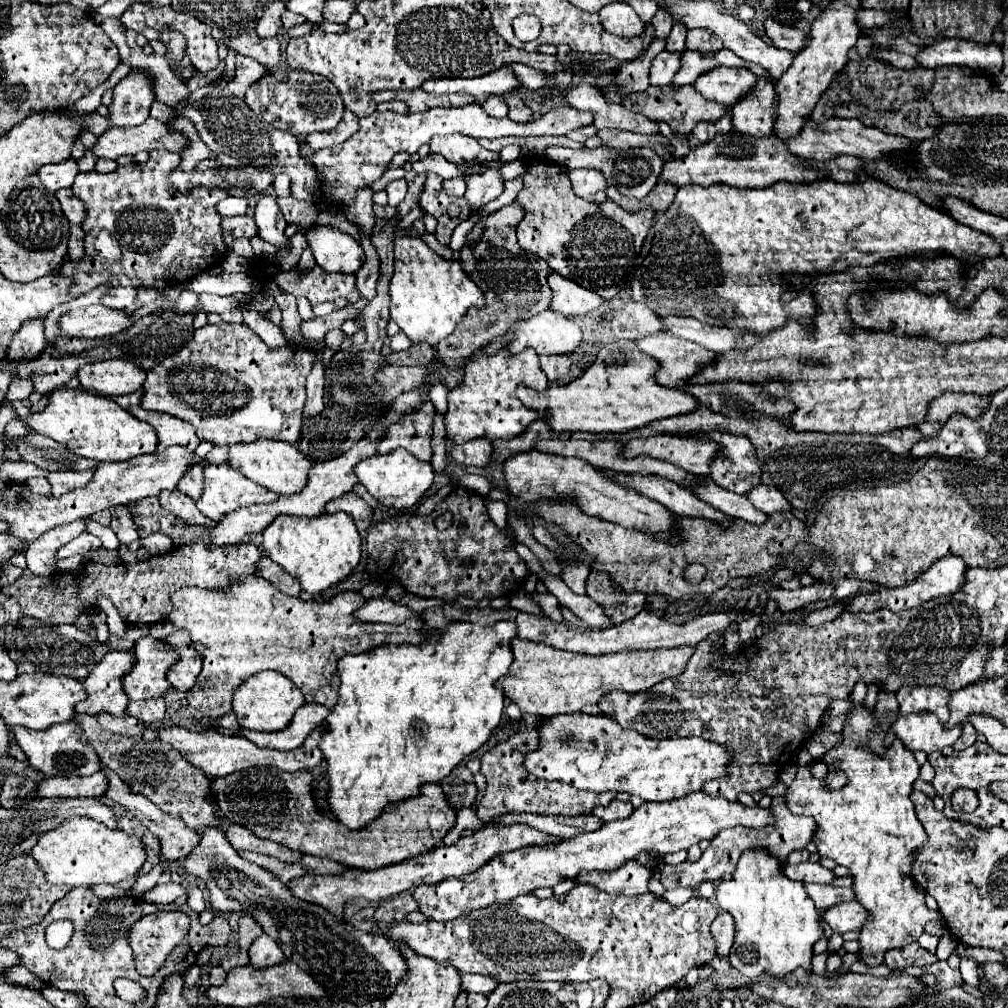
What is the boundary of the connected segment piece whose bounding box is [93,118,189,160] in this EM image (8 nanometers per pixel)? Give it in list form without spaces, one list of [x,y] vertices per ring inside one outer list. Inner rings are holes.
[[[149,118],[147,122],[131,128],[117,128],[113,126],[103,136],[99,136],[93,152],[99,158],[117,160],[123,154],[137,154],[141,150],[167,150],[167,152],[181,152],[187,148],[187,138],[173,130],[167,122],[157,118]]]

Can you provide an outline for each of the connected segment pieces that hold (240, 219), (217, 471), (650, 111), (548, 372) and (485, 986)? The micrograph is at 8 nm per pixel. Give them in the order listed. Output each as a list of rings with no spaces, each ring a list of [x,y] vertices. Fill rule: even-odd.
[[[229,216],[229,218],[223,218],[221,226],[223,226],[223,236],[227,244],[235,238],[257,236],[257,224],[251,216]]]
[[[211,464],[203,476],[205,492],[197,500],[197,508],[213,522],[219,522],[225,514],[237,508],[251,504],[269,504],[279,498],[279,494],[245,478],[229,464]]]
[[[651,86],[647,92],[631,96],[623,106],[627,106],[627,110],[631,110],[631,112],[643,114],[645,118],[649,118],[653,122],[667,122],[673,130],[677,130],[681,134],[691,134],[691,130],[699,122],[717,122],[719,118],[723,118],[727,114],[725,106],[703,98],[693,86],[685,86],[681,90],[673,90],[671,86],[663,86],[663,88]]]
[[[541,356],[541,370],[549,382],[557,382],[569,374],[571,360],[565,356]]]
[[[461,972],[461,990],[465,990],[465,992],[489,994],[489,992],[493,992],[495,988],[497,988],[497,982],[493,982],[493,980],[487,976]]]

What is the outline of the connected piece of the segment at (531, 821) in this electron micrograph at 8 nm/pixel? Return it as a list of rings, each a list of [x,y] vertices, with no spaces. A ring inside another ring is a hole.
[[[505,814],[499,822],[525,822],[529,826],[537,826],[537,830],[545,830],[557,836],[575,838],[575,834],[585,834],[603,826],[603,820],[585,814],[585,816],[535,816],[535,814]]]

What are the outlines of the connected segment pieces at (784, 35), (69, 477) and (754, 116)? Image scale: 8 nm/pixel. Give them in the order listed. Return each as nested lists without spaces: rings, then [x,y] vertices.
[[[765,18],[763,24],[765,24],[765,30],[767,30],[767,36],[775,42],[777,48],[789,50],[789,52],[795,52],[795,54],[799,50],[803,50],[805,42],[807,42],[807,34],[803,30],[781,26],[781,24],[777,24],[771,18]]]
[[[83,470],[83,472],[51,472],[49,474],[49,484],[51,484],[51,493],[59,498],[63,494],[86,486],[91,480],[91,470]]]
[[[759,78],[761,94],[757,98],[745,98],[731,108],[731,124],[737,132],[749,136],[771,136],[773,134],[773,102],[775,102],[775,84],[767,78]]]

